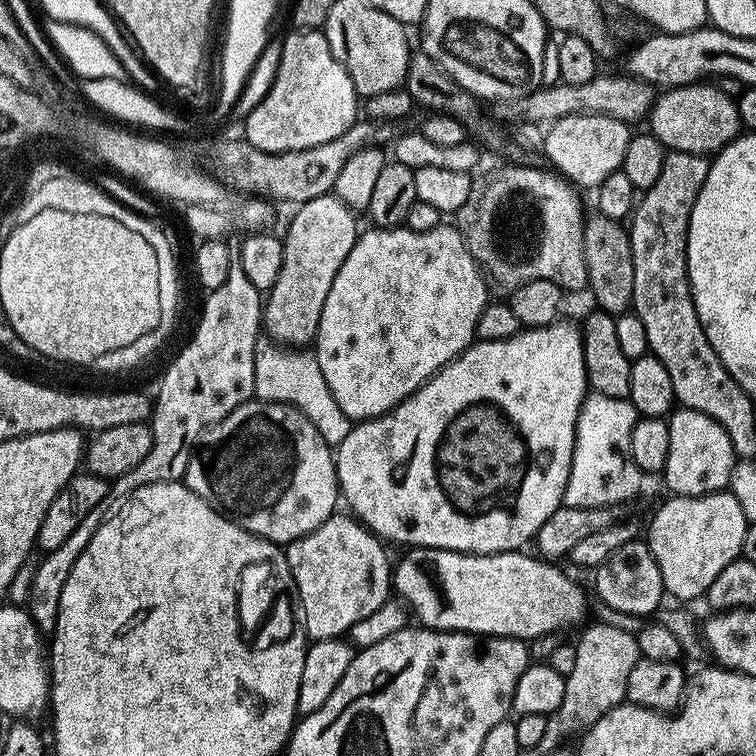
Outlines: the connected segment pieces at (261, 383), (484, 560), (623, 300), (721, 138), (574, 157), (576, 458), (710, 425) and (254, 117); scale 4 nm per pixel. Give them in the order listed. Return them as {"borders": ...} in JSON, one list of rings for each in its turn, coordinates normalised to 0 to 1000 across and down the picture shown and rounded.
{"borders":[[[[364,452],[340,454],[336,474],[336,524],[340,529],[356,529],[364,534],[384,534],[405,546],[410,558],[426,574],[426,579],[437,590],[443,590],[463,574],[467,557],[452,548],[452,537],[442,532],[442,521],[437,521],[437,511],[431,511],[431,500],[426,500],[426,489],[421,484],[417,470],[407,463],[388,463]]],[[[545,728],[541,729],[545,730],[541,733],[540,737],[536,738],[534,742],[530,743],[529,747],[522,747],[521,751],[521,778],[524,782],[524,778],[526,782],[529,782],[529,788],[528,792],[533,795],[536,799],[540,798],[542,803],[546,804],[548,808],[550,808],[550,815],[553,819],[552,821],[561,823],[563,821],[565,829],[573,832],[573,833],[579,833],[583,836],[623,836],[626,839],[680,839],[684,847],[690,847],[694,849],[704,849],[704,845],[708,844],[709,840],[714,839],[717,841],[722,840],[724,836],[735,836],[739,833],[739,831],[746,831],[750,828],[750,825],[757,825],[761,823],[761,820],[767,820],[772,815],[772,783],[770,779],[766,778],[765,774],[761,772],[759,769],[755,767],[754,763],[750,762],[749,758],[745,757],[743,753],[741,751],[734,751],[737,749],[734,745],[730,743],[721,743],[718,739],[714,738],[708,738],[709,741],[702,741],[701,737],[697,735],[697,729],[693,728],[684,728],[681,730],[651,730],[647,733],[647,735],[632,735],[628,733],[615,733],[612,730],[583,730],[581,728]]],[[[784,279],[772,292],[772,340],[778,358],[776,385],[783,386],[788,396],[787,406],[795,413],[819,415],[836,407],[836,390],[839,389],[839,341],[833,331],[831,303],[819,291],[802,288],[796,282]]],[[[942,108],[909,111],[901,116],[874,120],[862,136],[854,164],[862,179],[870,183],[870,188],[878,190],[880,197],[934,208],[956,198],[981,175],[972,131]]],[[[750,153],[731,159],[720,175],[717,200],[725,205],[724,216],[745,237],[769,250],[787,251],[798,238],[807,235],[807,230],[820,226],[832,179],[832,165],[806,153]]],[[[779,517],[772,525],[772,536],[767,540],[767,552],[762,560],[762,589],[757,597],[757,620],[749,638],[746,667],[754,671],[802,671],[819,668],[819,661],[831,660],[847,646],[849,626],[847,618],[836,610],[833,595],[833,574],[839,569],[844,546],[836,530],[827,526],[819,529],[795,519]]],[[[896,538],[882,552],[886,569],[886,601],[876,626],[878,640],[889,656],[937,656],[942,651],[956,651],[968,639],[968,623],[972,622],[976,604],[963,578],[963,570],[948,556],[929,548],[917,540]]],[[[386,40],[370,63],[365,107],[335,140],[320,180],[348,201],[388,201],[447,183],[472,157],[468,108],[463,108],[463,98],[458,98],[447,77],[442,77],[427,41]]]]}

